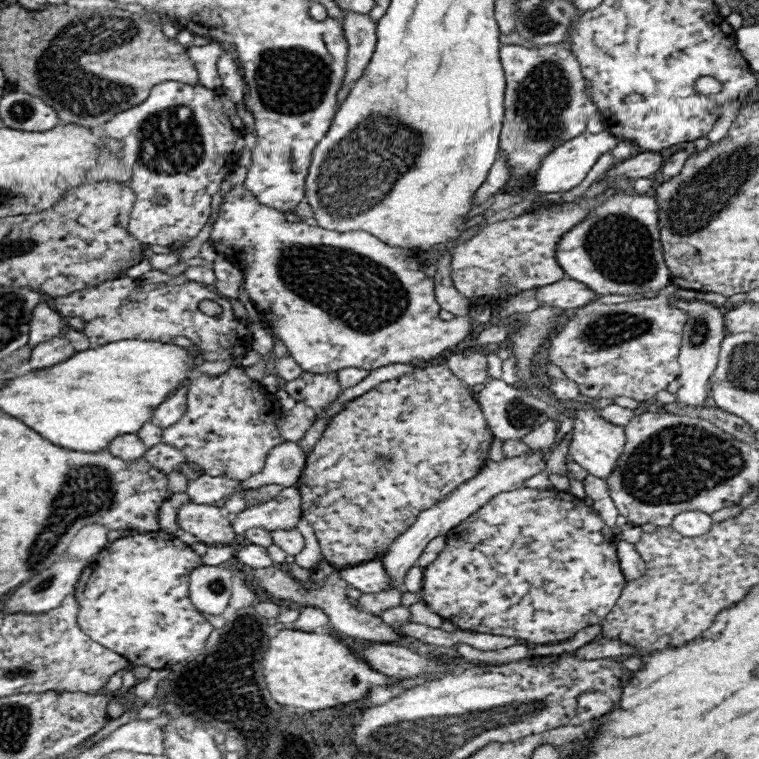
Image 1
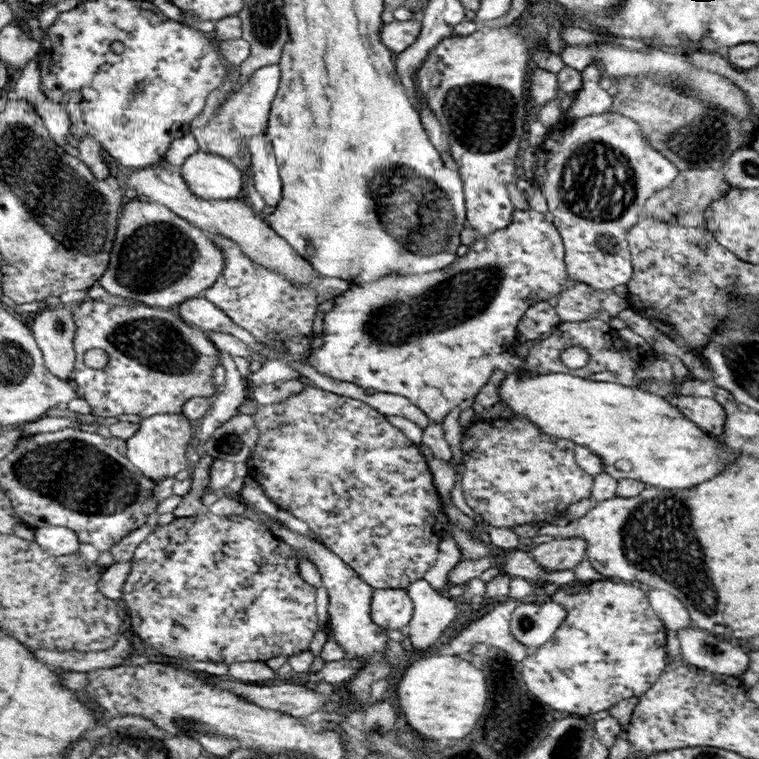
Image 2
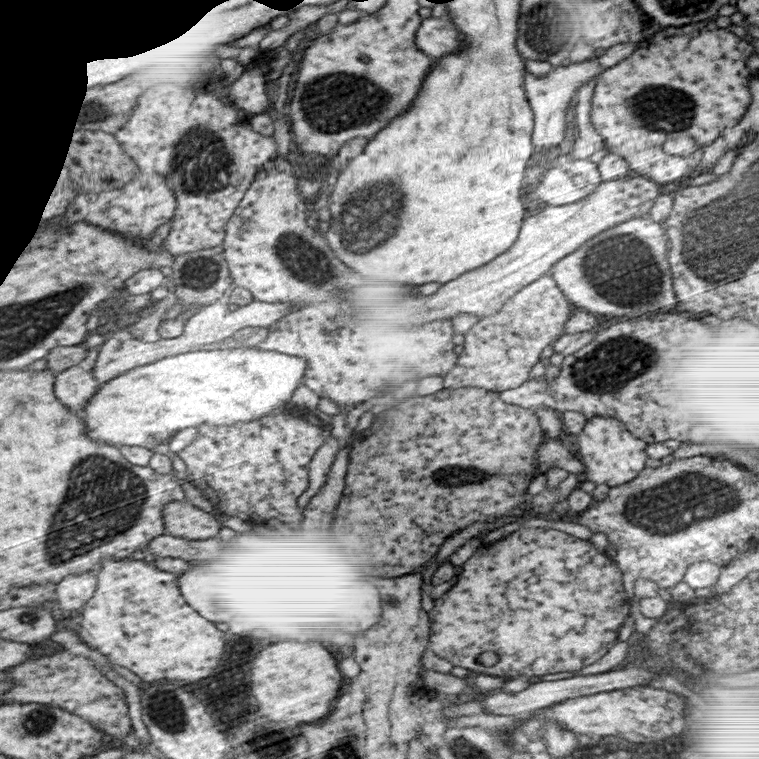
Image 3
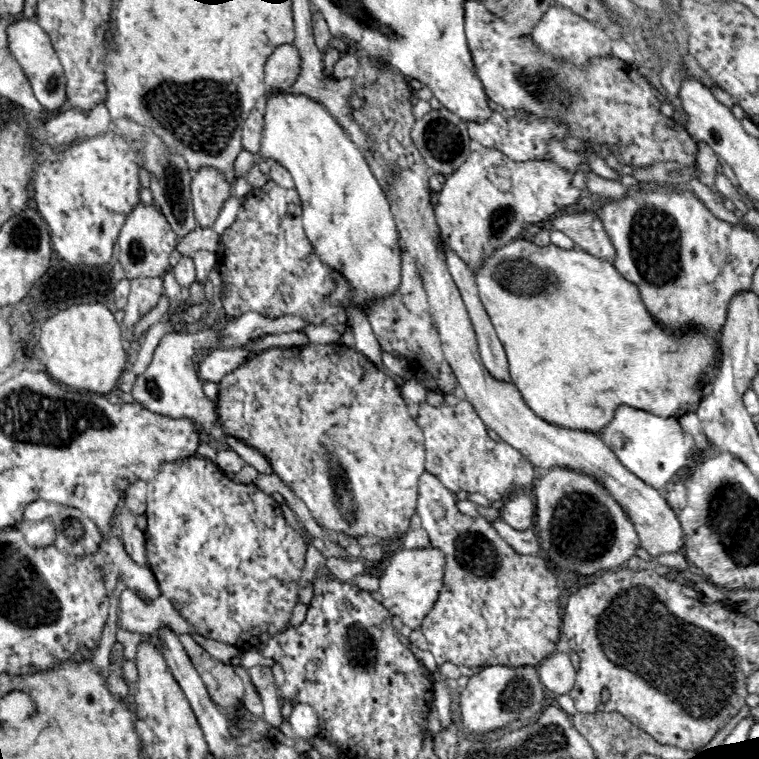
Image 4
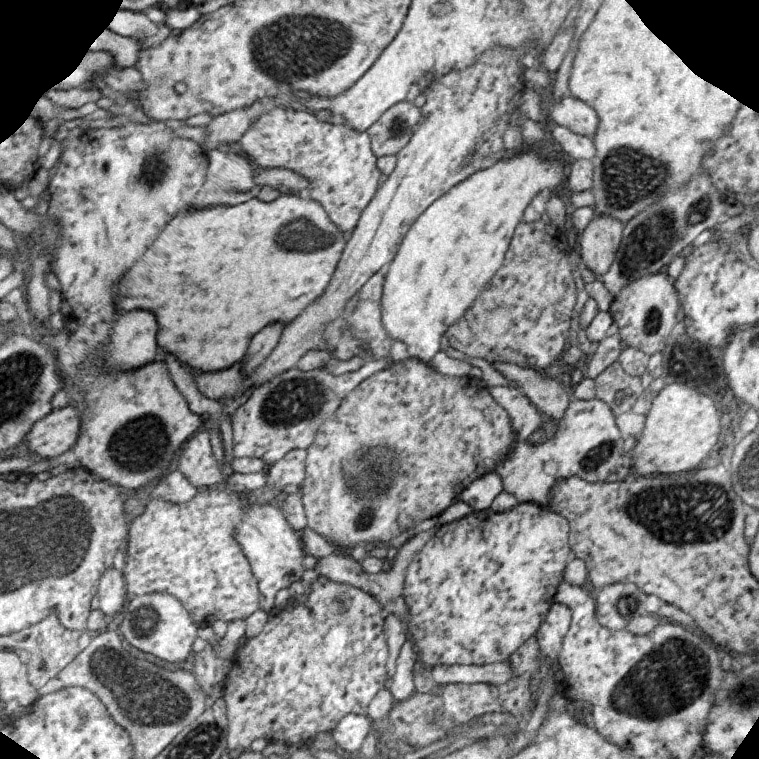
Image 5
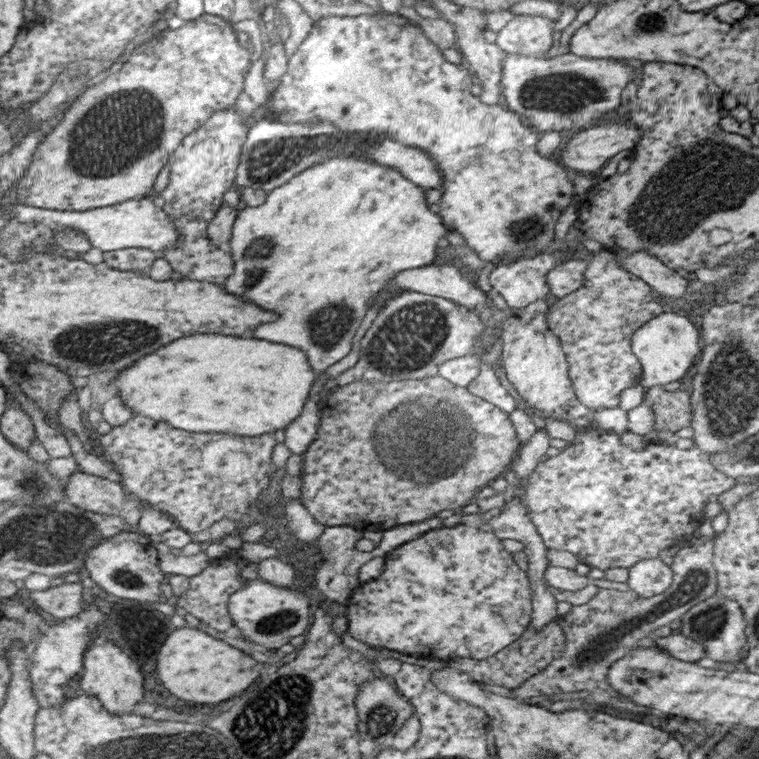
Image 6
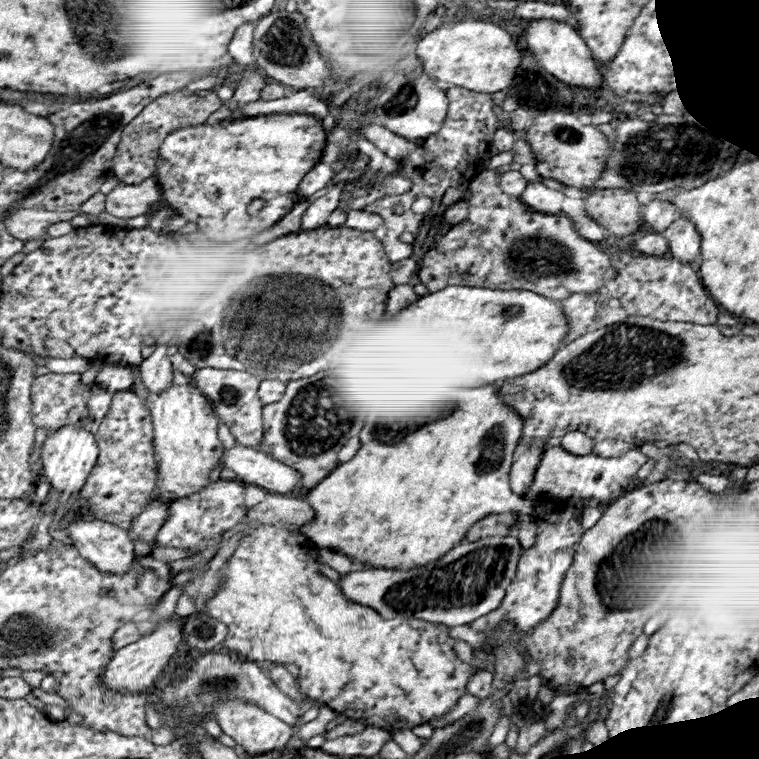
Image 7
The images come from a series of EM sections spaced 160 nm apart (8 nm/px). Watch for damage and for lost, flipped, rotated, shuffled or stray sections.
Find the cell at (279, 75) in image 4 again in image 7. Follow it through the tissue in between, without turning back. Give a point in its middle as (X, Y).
(683, 238)

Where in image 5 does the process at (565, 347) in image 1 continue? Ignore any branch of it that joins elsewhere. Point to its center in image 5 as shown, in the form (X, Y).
(189, 550)

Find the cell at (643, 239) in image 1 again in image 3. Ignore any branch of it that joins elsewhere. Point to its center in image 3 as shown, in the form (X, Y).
(623, 271)

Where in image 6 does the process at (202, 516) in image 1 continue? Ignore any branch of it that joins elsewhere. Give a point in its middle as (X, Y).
(84, 491)

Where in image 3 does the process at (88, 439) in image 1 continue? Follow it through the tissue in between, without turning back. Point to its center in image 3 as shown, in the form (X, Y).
(145, 407)

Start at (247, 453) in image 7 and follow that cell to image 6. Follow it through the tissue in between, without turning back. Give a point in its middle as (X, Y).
(448, 282)

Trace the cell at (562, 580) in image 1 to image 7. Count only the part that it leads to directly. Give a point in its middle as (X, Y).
(209, 173)

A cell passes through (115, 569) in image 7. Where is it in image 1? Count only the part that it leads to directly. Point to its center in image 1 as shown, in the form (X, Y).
(701, 337)

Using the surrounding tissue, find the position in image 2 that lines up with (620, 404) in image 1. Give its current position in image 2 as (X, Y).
(132, 419)

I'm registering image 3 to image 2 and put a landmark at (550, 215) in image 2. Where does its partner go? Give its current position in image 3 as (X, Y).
(247, 195)

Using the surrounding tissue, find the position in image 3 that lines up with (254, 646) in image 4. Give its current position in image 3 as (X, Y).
(618, 608)

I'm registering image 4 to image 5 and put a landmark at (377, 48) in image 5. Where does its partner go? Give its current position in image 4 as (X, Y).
(486, 66)

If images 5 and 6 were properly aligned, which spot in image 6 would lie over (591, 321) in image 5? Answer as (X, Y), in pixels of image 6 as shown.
(177, 535)

